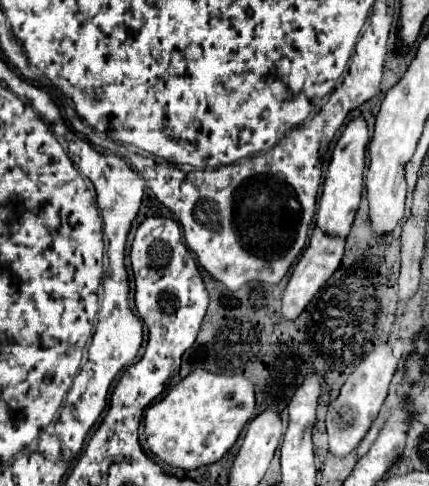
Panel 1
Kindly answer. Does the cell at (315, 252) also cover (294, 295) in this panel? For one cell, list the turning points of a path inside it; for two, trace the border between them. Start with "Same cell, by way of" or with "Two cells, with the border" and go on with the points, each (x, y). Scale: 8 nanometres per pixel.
Same cell, by way of (303, 276)

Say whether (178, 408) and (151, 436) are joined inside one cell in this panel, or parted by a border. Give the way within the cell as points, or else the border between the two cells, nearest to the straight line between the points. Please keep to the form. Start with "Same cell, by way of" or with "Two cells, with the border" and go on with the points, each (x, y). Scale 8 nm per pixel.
Same cell, by way of (155, 439)

